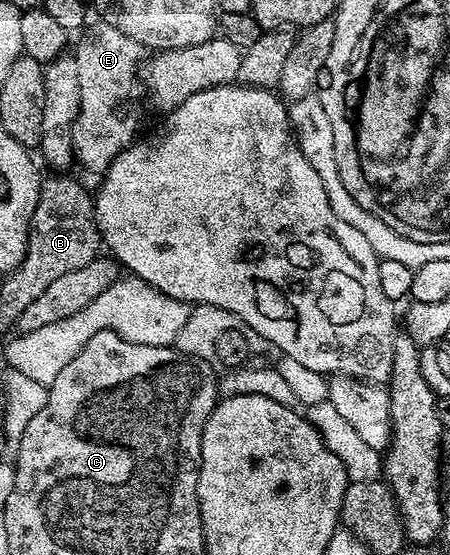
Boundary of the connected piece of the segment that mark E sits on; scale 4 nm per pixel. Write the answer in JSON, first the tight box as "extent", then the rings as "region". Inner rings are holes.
{"extent":[71,22,142,174],"region":[[[103,22],[97,25],[97,28],[89,27],[79,37],[80,45],[74,51],[80,113],[76,115],[76,123],[71,129],[72,146],[78,164],[88,172],[103,174],[114,162],[116,155],[123,152],[138,136],[135,118],[120,113],[120,100],[128,99],[136,84],[138,88],[138,65],[141,63],[142,48],[129,36],[122,34],[122,30]]]}

